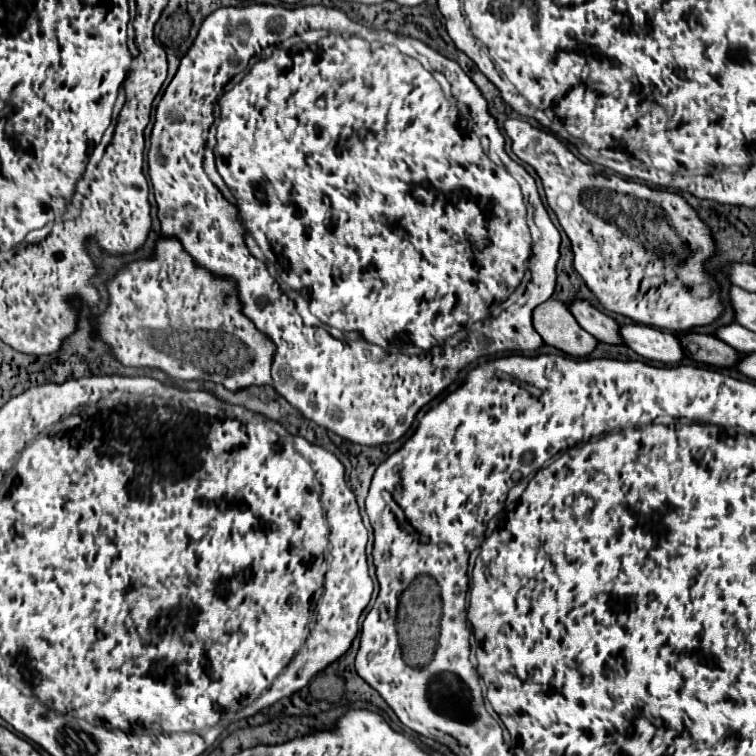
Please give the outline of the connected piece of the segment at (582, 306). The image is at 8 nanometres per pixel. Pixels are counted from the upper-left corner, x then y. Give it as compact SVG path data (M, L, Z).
M574 298L568 304L568 310L578 320L578 324L586 332L590 332L596 340L608 342L608 344L622 344L622 338L618 334L618 324L610 316L606 316L604 312L594 308L588 300Z

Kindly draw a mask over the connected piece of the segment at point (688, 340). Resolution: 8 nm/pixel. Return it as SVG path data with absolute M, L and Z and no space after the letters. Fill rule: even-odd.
M696 332L678 334L678 342L688 358L692 358L694 362L708 364L708 366L730 368L740 358L736 350L732 350L722 340L710 334L696 334Z

